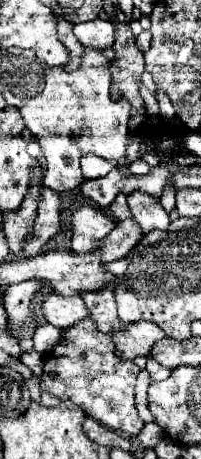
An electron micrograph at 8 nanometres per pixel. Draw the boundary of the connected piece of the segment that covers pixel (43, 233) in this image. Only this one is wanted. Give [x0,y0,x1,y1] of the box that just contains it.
[24,189,60,257]

